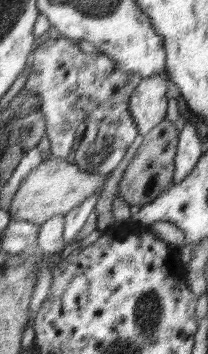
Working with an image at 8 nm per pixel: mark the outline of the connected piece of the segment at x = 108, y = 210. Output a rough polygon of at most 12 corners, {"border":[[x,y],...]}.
{"border":[[138,134],[103,185],[95,207],[97,229],[115,225],[112,204],[123,173],[141,147]]}

